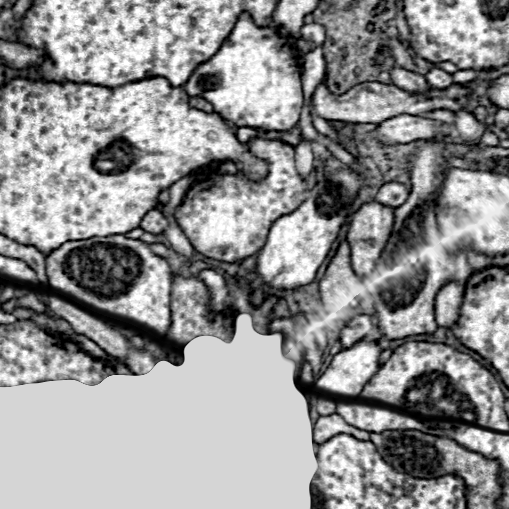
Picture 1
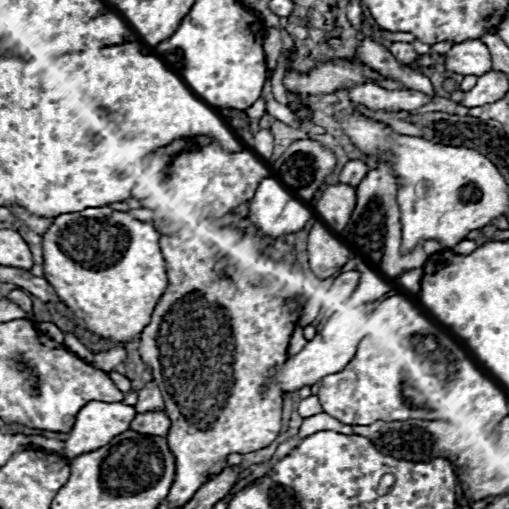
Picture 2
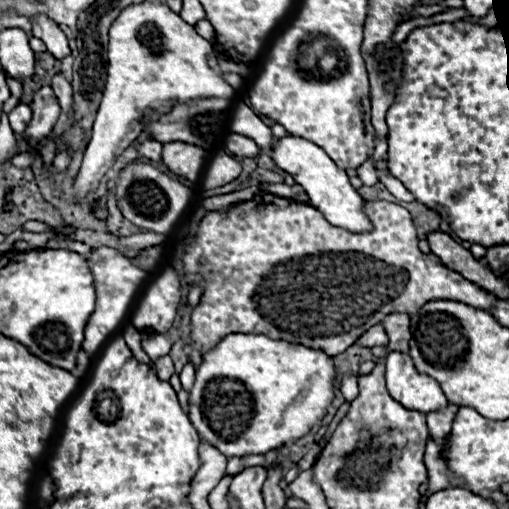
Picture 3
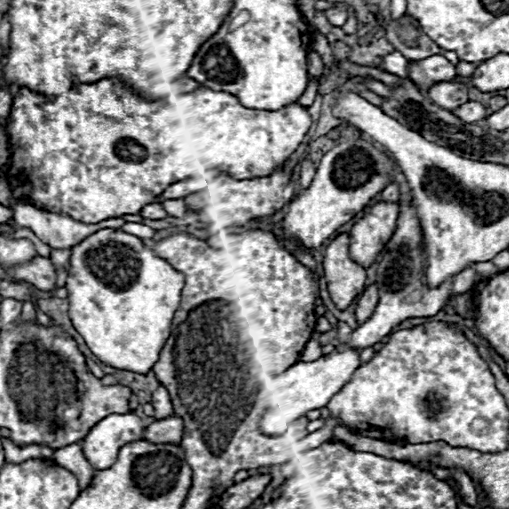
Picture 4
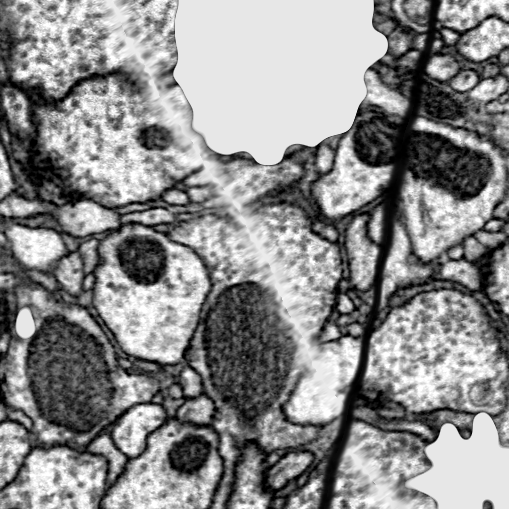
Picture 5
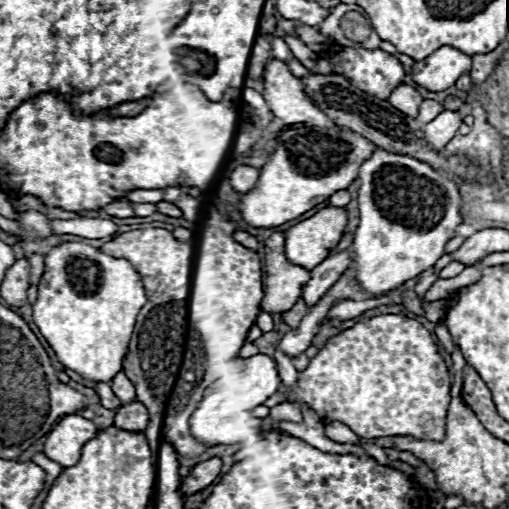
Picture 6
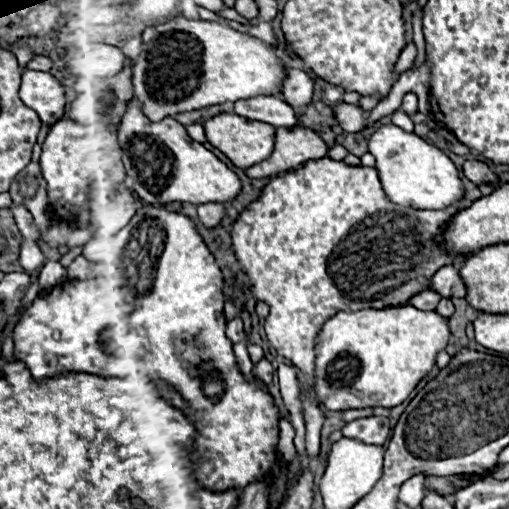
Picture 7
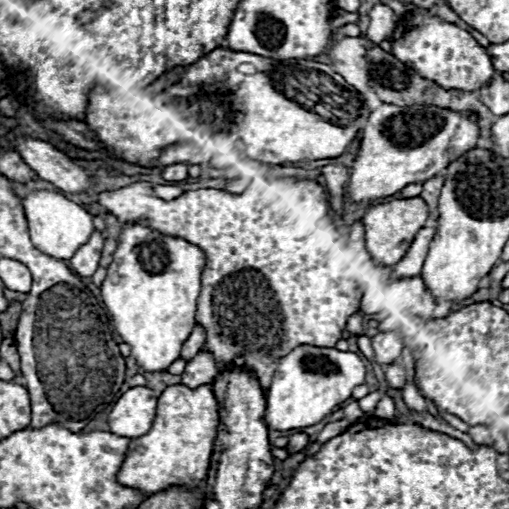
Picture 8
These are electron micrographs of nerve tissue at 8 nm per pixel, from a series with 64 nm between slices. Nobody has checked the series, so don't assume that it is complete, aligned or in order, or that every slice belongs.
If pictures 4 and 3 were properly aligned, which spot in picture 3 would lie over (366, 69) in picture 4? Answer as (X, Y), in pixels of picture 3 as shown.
(37, 193)

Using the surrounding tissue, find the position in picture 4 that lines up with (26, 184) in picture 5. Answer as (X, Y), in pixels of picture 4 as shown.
(6, 193)

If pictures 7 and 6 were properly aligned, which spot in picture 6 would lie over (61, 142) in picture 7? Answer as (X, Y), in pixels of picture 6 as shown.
(385, 71)

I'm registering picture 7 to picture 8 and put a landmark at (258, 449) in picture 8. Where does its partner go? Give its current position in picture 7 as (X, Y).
(494, 203)

